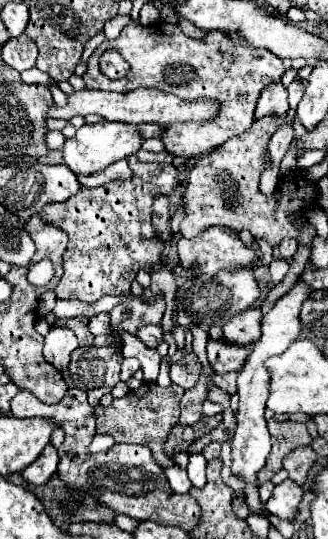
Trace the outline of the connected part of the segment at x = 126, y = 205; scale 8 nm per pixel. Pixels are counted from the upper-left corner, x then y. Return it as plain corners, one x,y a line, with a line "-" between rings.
136,155
130,157
130,169
134,171
132,181
112,181
102,185
100,189
80,189
74,197
64,203
46,205
40,213
44,223
60,227
68,233
68,249
64,253
64,275
58,283
56,297
58,299
78,299
84,303
96,303
104,295
122,295
130,291
130,283
134,281
140,269
150,269
162,257
164,245
154,235
154,227
150,221
152,201
158,195
170,195
178,185
176,167
160,165
160,163
144,163
138,161

